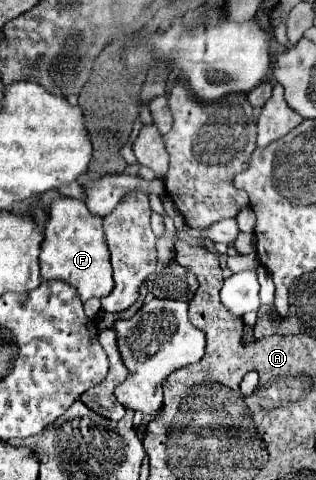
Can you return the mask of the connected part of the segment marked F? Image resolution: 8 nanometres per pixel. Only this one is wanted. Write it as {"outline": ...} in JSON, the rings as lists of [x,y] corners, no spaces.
{"outline":[[[60,198],[50,206],[50,216],[44,228],[44,242],[40,252],[40,270],[42,280],[64,280],[76,288],[82,302],[90,298],[108,296],[114,288],[112,266],[108,246],[104,242],[102,218],[90,214],[82,200]]]}

